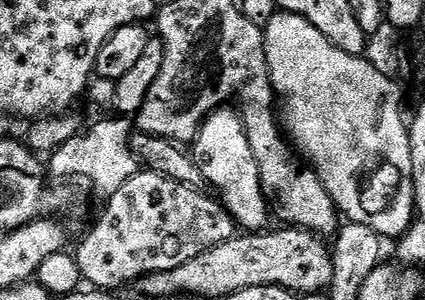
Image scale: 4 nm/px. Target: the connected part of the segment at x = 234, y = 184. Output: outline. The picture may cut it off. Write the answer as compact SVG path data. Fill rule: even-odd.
M225 106L216 109L204 120L196 139L191 141L190 155L198 166L202 178L213 189L216 187L218 199L233 221L240 224L245 233L251 234L269 227L270 205L260 188L258 162L254 162L254 150L250 150L248 136L244 133L244 122L235 107Z

